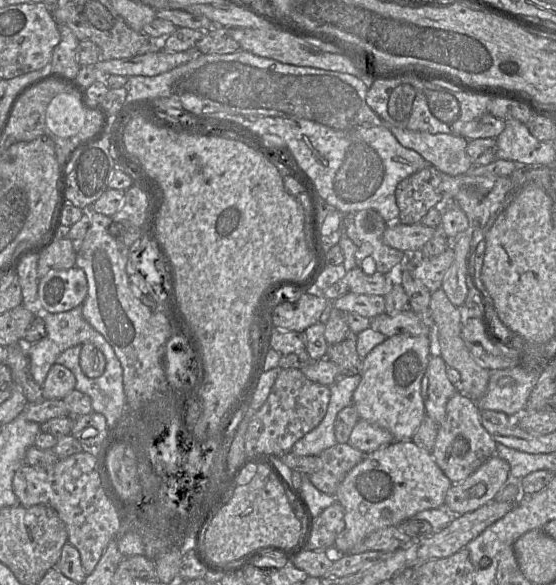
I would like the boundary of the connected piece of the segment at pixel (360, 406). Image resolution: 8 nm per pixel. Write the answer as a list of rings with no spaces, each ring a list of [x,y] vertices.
[[[395,335],[374,347],[362,360],[361,381],[353,394],[352,404],[359,418],[386,429],[393,435],[394,441],[411,440],[426,415],[421,381],[433,353],[434,344],[429,336]]]

